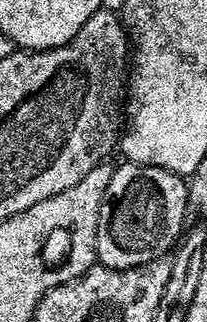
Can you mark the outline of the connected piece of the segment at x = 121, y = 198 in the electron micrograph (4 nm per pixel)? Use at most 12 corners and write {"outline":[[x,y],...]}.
{"outline":[[122,162],[98,208],[97,263],[165,257],[183,235],[188,184]]}

